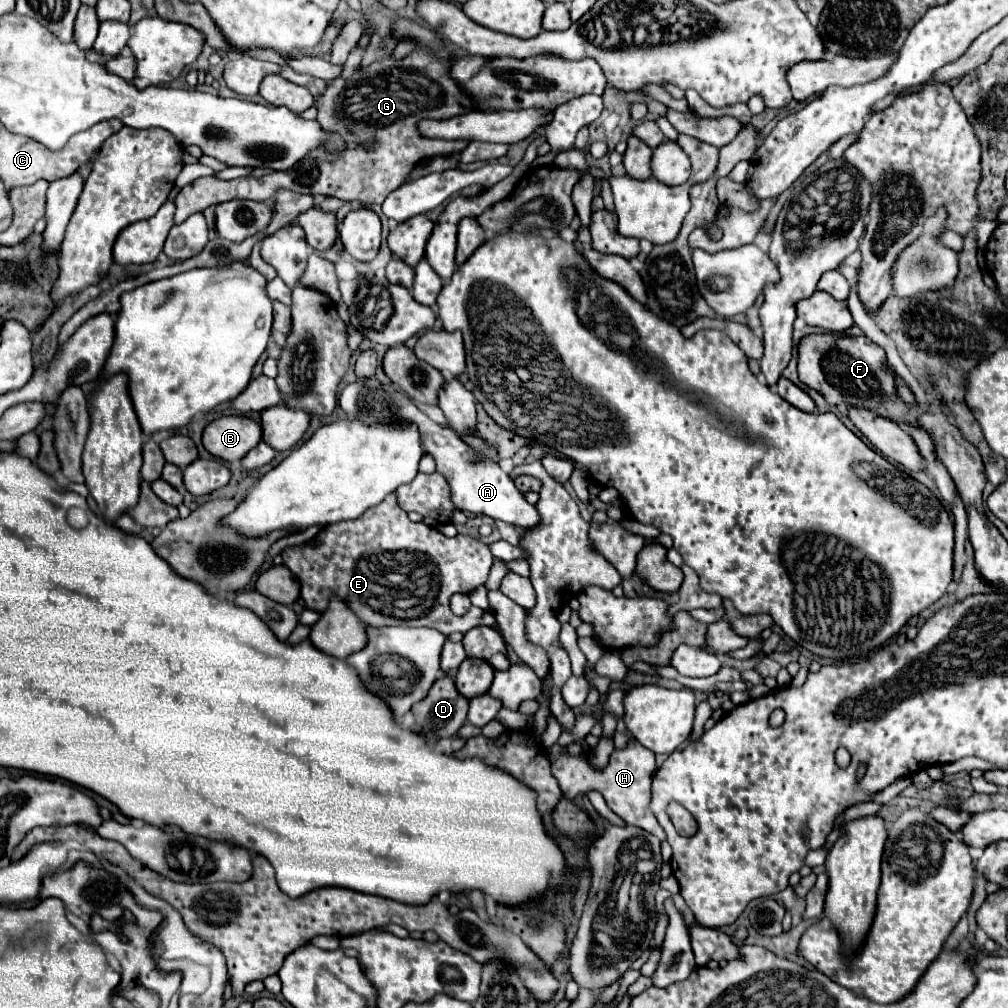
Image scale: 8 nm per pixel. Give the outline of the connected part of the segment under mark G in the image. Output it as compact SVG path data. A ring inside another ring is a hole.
M420 49L412 51L408 57L400 61L384 59L380 63L360 67L350 79L330 81L326 93L320 97L316 107L316 121L324 129L336 131L346 139L348 149L344 153L328 155L312 151L294 169L284 173L272 171L262 177L240 177L232 181L200 177L194 183L180 189L180 193L176 195L174 223L180 225L190 215L230 199L270 201L270 197L274 197L274 193L280 189L312 195L334 195L342 201L384 203L388 193L392 193L400 183L408 179L412 167L420 159L446 153L460 153L468 145L468 141L440 141L420 137L420 133L416 131L416 123L424 117L450 119L454 115L462 115L474 109L474 105L470 105L470 99L448 77L446 63L436 59L428 51ZM372 137L378 141L378 145L366 151L360 141Z

